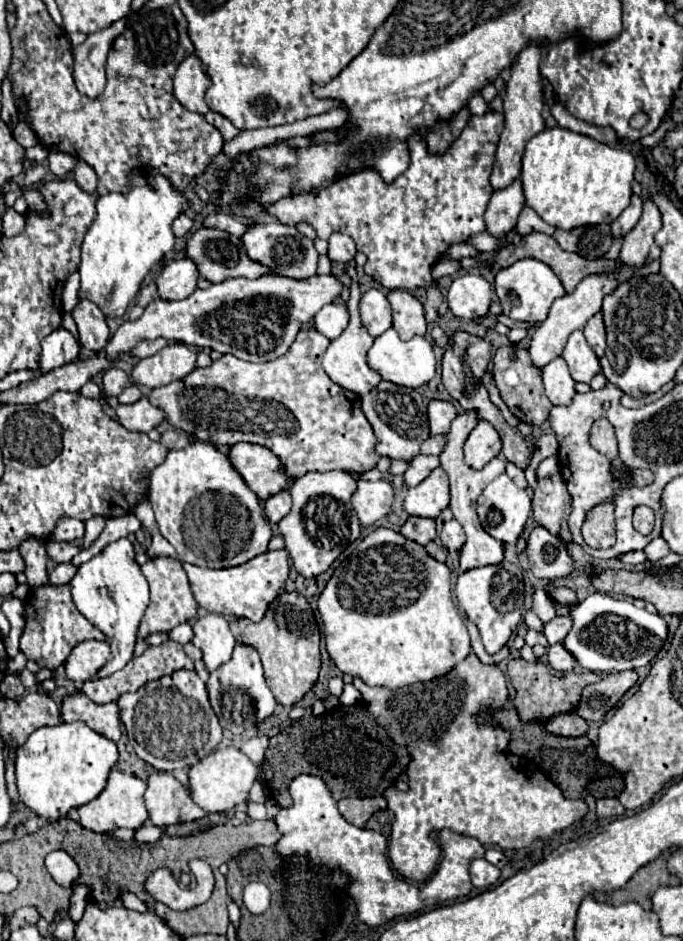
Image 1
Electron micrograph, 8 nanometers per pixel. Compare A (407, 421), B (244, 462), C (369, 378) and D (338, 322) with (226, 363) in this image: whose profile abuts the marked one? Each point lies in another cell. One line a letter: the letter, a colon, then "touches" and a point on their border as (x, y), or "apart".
A: touches (371, 427)
B: touches (267, 449)
C: touches (331, 379)
D: touches (321, 333)

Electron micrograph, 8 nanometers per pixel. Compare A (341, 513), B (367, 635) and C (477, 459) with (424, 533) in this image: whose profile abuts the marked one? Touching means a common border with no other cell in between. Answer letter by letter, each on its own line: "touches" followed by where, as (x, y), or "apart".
A: apart
B: touches (409, 538)
C: apart

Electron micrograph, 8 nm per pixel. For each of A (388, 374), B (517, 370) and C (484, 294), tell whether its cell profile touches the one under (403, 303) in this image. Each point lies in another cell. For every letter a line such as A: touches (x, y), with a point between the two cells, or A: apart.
A: touches (404, 339)
B: apart
C: apart

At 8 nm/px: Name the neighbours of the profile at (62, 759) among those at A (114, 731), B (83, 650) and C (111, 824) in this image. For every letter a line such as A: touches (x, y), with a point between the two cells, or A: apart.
A: touches (92, 729)
B: apart
C: touches (101, 790)

